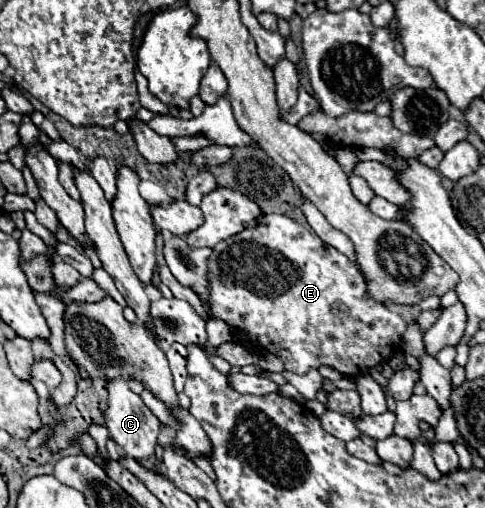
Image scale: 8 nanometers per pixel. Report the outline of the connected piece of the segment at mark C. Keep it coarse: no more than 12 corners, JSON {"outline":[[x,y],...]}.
{"outline":[[122,377],[106,381],[110,437],[134,459],[154,455],[160,421]]}

